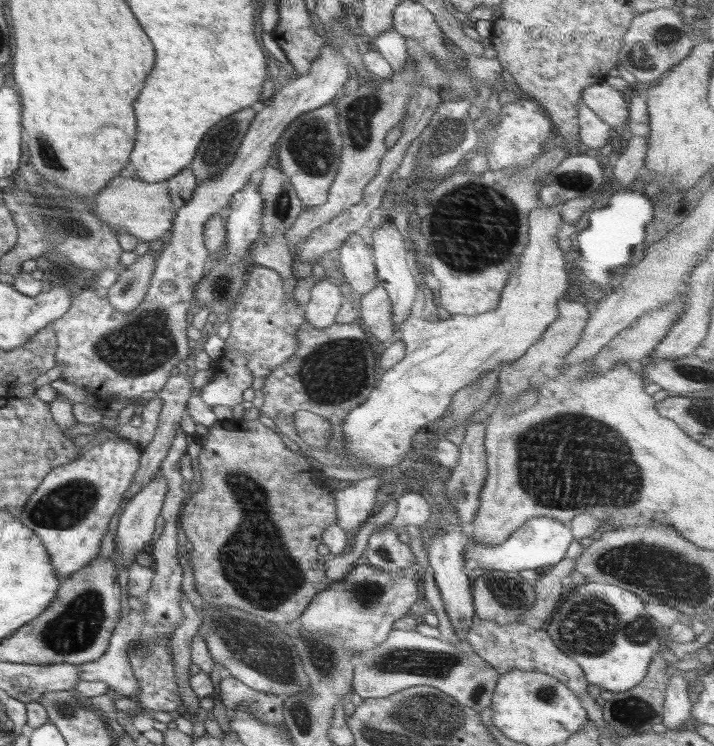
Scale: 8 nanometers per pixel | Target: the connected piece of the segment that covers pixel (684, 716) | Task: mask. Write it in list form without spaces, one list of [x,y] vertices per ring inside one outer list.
[[[674,673],[669,674],[662,713],[662,724],[667,730],[681,730],[697,725],[693,722],[692,704],[686,694],[688,687],[689,684],[683,677]]]

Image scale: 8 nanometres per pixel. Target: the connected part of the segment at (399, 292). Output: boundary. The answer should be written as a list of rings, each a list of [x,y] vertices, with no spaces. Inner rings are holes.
[[[393,217],[383,221],[381,225],[372,232],[372,258],[376,268],[376,278],[380,282],[380,287],[386,289],[390,300],[392,301],[392,320],[395,324],[394,330],[400,328],[401,322],[411,314],[412,304],[416,298],[418,290],[417,282],[411,272],[411,257],[403,241],[403,236],[395,227]]]

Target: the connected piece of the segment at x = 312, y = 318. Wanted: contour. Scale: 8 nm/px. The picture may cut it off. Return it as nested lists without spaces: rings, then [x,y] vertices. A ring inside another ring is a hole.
[[[331,278],[316,282],[311,290],[310,300],[304,306],[306,321],[316,330],[332,326],[336,323],[338,309],[344,300]]]

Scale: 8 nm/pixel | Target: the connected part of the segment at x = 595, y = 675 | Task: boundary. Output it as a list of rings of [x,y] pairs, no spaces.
[[[587,580],[585,584],[568,588],[544,629],[556,648],[580,666],[589,684],[599,686],[603,691],[623,692],[644,680],[650,661],[661,650],[666,636],[661,624],[644,610],[644,604],[637,594],[629,590]]]

